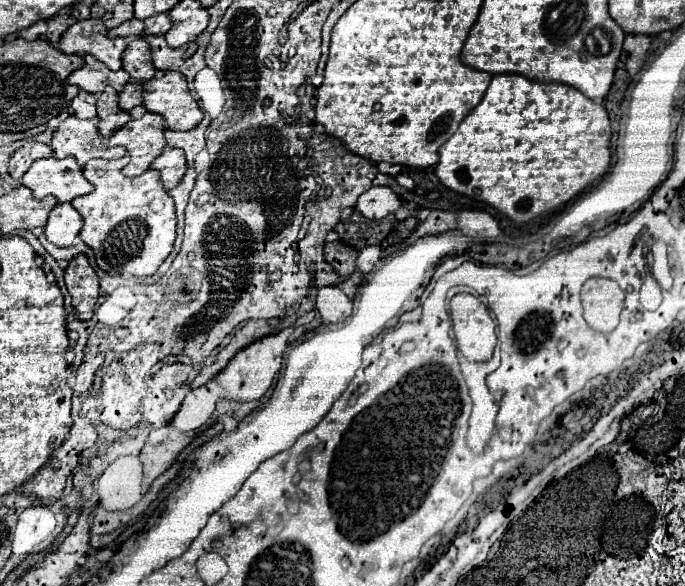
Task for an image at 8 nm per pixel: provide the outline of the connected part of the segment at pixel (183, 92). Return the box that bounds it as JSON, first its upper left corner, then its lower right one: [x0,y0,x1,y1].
[142,72,204,130]

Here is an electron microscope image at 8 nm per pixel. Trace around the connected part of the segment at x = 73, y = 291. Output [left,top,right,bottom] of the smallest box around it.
[66,254,98,320]

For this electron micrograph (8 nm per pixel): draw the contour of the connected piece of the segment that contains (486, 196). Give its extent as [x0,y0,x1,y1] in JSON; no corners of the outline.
[436,74,612,222]

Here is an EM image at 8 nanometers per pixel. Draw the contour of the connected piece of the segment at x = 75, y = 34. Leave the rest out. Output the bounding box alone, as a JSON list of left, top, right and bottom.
[60,20,126,70]

